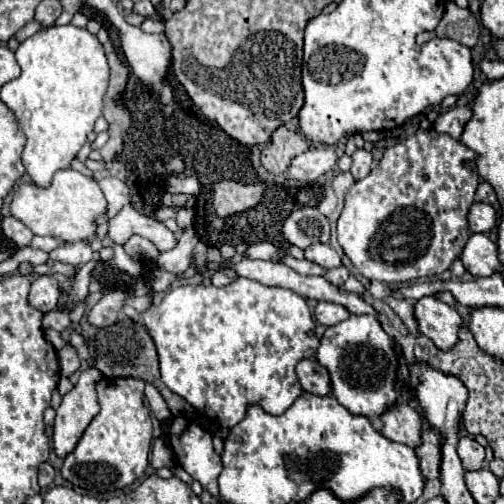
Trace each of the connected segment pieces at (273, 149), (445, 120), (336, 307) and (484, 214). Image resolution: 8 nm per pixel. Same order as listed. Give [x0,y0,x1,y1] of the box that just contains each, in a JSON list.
[[262,126,310,174],[434,106,472,138],[314,302,350,326],[468,202,496,234]]

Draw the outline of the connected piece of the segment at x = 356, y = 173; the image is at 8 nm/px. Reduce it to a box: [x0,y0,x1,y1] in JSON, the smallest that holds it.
[350,148,372,180]

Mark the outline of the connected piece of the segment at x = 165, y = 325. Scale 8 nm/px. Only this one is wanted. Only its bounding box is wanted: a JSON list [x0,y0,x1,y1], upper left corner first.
[142,278,320,428]

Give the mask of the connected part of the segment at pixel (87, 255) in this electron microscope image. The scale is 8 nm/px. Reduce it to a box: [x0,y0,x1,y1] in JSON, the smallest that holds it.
[49,242,92,270]

